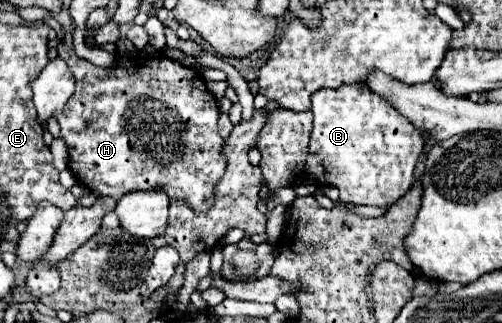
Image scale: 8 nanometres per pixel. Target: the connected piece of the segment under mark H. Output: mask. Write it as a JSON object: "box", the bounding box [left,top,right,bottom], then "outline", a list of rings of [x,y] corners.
{"box":[54,27,226,213],"outline":[[[74,27],[64,29],[64,37],[56,49],[58,57],[68,63],[76,77],[76,91],[54,117],[60,123],[60,137],[68,147],[68,169],[78,183],[116,201],[130,191],[164,189],[170,199],[188,203],[194,213],[210,211],[214,205],[214,189],[226,169],[226,157],[222,155],[224,139],[218,135],[218,103],[206,89],[202,75],[162,53],[138,57],[138,71],[122,67],[117,58],[112,67],[96,67],[72,51],[72,33]]]}

